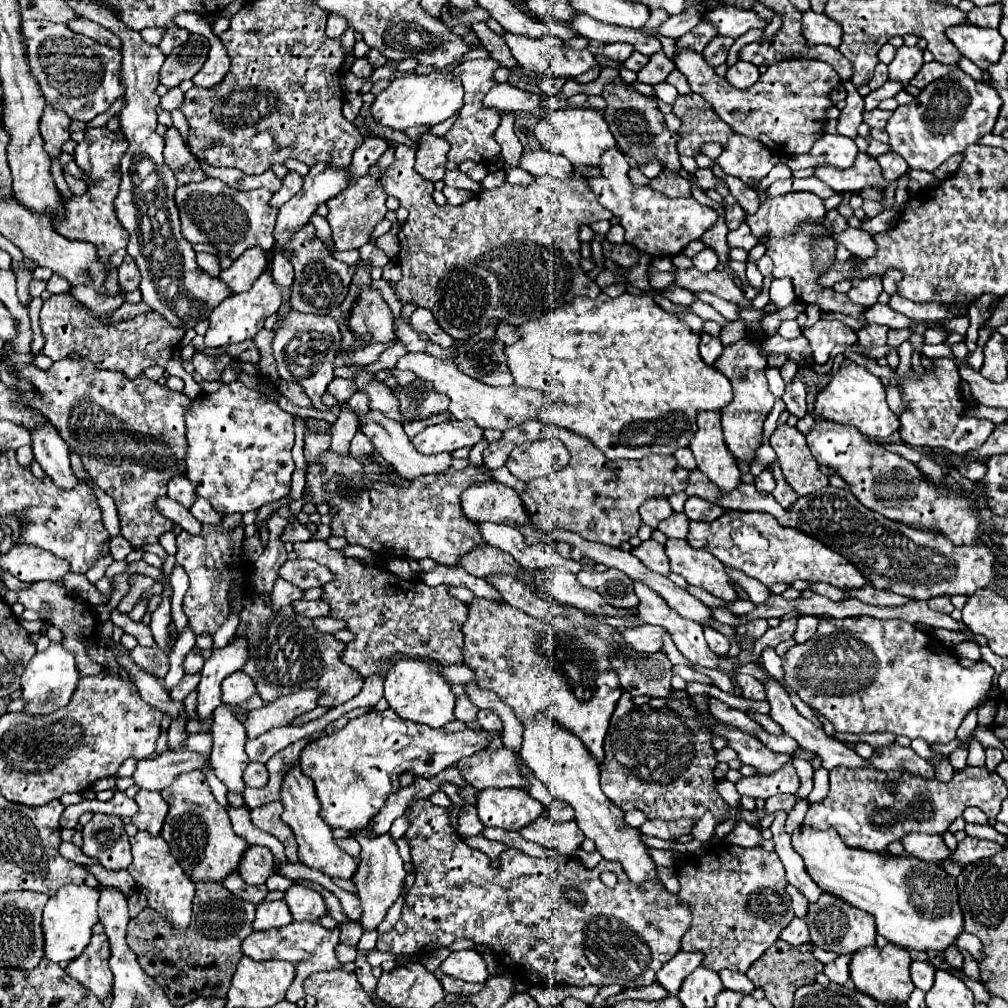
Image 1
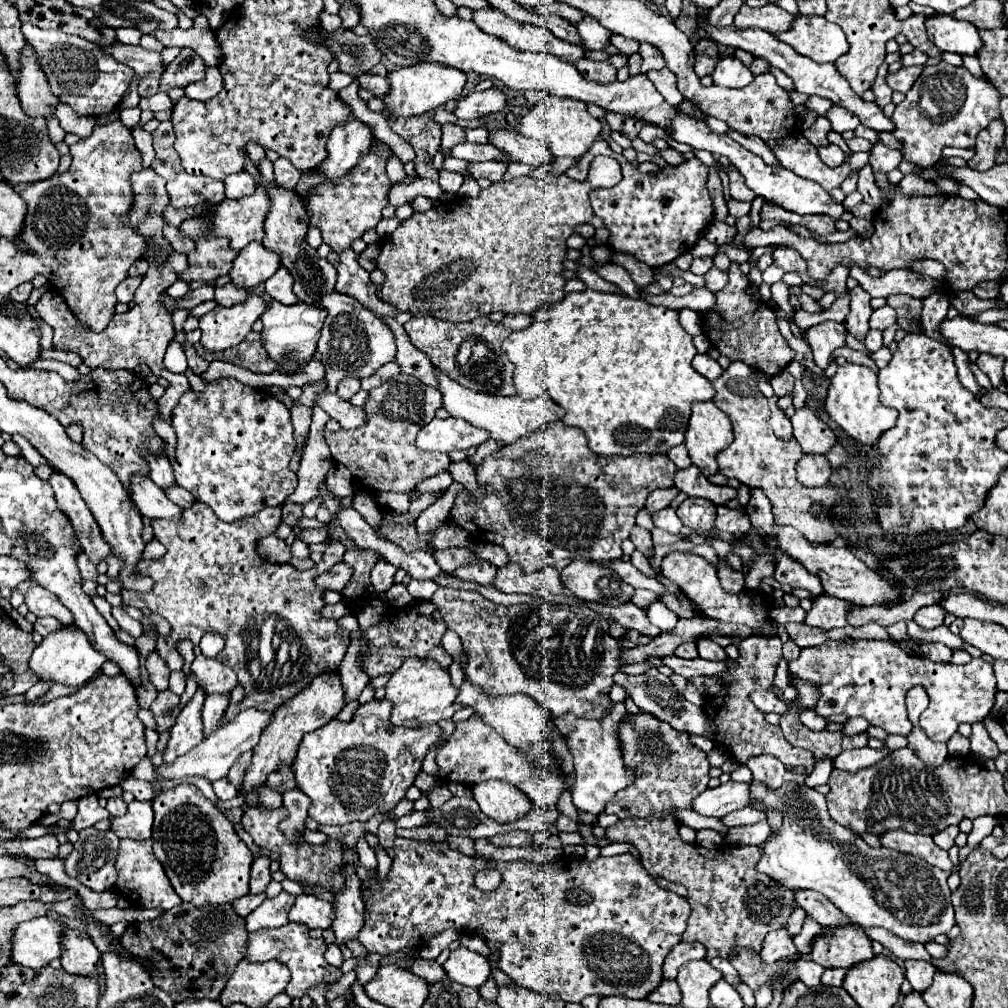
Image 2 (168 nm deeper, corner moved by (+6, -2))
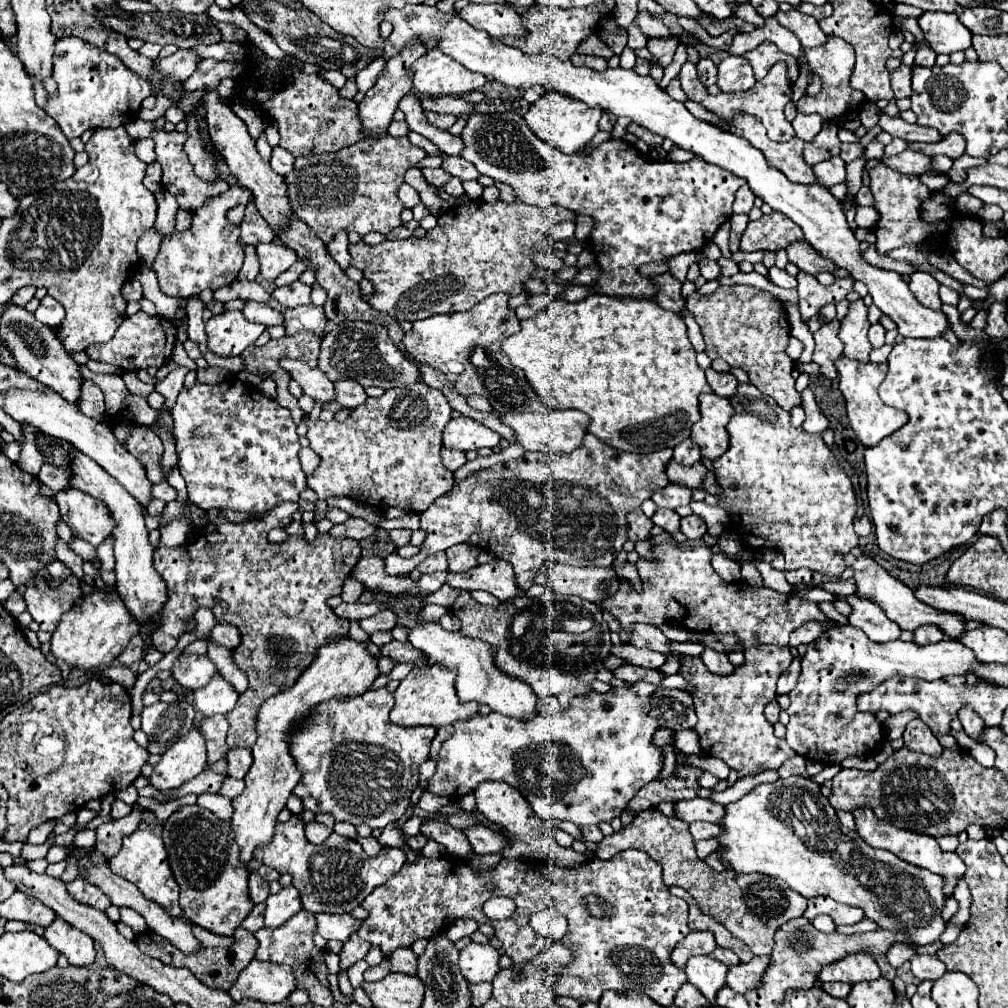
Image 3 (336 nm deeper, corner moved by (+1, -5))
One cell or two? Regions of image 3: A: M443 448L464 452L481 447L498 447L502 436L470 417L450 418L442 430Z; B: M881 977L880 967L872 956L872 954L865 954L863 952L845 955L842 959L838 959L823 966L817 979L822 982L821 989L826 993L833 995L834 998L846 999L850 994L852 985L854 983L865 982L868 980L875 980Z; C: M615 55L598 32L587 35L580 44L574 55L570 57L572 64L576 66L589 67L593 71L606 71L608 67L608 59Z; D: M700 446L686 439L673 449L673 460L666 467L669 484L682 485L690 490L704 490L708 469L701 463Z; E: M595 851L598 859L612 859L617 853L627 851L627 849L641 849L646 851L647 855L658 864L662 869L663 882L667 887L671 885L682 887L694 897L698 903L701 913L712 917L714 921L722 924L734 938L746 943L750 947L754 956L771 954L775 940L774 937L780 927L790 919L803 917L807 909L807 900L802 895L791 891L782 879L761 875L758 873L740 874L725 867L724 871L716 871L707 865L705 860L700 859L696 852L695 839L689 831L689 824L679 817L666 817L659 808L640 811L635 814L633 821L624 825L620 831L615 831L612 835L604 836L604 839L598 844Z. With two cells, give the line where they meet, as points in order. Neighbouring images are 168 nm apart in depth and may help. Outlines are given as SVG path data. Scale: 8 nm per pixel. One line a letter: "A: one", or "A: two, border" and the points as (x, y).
A: one
B: two, border (822, 982), (844, 981), (851, 985)
C: two, border (576, 52), (602, 56), (607, 60)
D: two, border (672, 460), (687, 465), (699, 461)
E: one

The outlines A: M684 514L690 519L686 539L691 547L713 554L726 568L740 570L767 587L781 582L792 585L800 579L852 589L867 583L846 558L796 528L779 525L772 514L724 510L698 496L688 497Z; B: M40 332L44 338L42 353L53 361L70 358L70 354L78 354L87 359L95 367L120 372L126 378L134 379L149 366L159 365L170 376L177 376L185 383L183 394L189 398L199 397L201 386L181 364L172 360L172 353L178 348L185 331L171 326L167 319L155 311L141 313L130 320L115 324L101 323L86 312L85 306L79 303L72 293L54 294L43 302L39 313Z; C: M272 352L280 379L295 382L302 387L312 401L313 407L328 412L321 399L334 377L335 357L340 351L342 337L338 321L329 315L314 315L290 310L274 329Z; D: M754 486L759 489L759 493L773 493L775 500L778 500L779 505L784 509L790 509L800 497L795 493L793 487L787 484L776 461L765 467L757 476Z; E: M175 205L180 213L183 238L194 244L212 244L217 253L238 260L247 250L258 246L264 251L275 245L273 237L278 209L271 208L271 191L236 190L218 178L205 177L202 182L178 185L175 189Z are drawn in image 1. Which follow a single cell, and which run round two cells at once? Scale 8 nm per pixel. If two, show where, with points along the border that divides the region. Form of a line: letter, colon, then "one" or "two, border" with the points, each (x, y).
A: two, border (726, 510), (712, 521), (690, 520)
B: one
C: one
D: two, border (767, 466), (776, 481), (773, 492)
E: one

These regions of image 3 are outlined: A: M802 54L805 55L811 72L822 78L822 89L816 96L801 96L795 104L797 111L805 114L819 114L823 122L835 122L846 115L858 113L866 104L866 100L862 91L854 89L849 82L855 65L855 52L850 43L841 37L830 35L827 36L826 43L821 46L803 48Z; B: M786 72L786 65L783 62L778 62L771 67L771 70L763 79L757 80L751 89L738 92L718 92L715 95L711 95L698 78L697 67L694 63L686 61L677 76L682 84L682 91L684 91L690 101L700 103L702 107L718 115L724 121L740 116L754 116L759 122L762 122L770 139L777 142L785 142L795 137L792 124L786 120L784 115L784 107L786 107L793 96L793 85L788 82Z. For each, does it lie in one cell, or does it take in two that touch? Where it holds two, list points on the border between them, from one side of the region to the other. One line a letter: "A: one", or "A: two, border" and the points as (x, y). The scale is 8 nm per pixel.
A: one
B: one

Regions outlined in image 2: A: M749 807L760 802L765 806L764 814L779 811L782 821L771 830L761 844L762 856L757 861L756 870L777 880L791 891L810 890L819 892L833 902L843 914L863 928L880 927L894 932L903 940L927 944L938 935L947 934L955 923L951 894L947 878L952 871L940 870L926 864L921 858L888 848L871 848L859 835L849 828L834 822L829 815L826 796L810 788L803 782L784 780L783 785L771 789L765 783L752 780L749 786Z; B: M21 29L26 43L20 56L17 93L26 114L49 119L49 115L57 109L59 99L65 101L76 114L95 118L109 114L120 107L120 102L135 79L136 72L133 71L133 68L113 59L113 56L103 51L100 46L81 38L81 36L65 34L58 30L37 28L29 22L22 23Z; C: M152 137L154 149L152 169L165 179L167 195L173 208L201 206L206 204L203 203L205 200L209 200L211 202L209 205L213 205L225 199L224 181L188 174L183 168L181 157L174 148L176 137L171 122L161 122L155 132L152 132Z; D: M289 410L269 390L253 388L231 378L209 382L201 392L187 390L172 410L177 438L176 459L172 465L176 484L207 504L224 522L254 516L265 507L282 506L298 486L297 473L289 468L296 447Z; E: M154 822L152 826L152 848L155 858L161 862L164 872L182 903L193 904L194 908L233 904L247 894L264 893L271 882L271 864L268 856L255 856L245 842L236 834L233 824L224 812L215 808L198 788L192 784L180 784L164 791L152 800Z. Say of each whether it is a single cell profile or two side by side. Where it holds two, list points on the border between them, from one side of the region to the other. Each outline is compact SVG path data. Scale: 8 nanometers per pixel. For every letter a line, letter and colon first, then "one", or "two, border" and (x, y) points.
A: one
B: two, border (26, 43), (28, 42), (35, 51), (50, 89), (60, 98)
C: one
D: one
E: two, border (255, 856), (249, 871), (248, 886), (250, 892)

